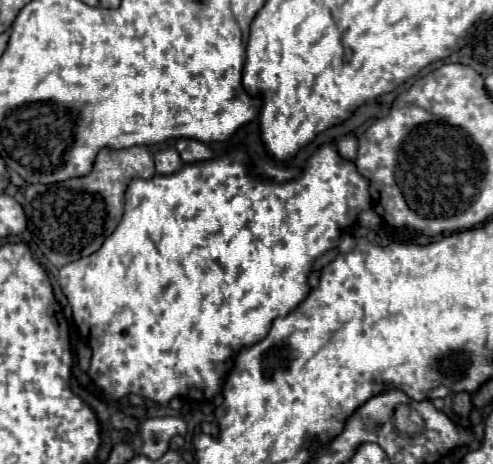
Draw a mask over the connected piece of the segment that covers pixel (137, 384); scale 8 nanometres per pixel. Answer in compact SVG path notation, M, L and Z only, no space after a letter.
M322 146L318 148L310 160L308 166L304 168L304 174L292 182L286 184L264 184L264 180L252 178L248 174L250 158L244 150L236 148L220 158L198 162L198 164L184 164L178 172L170 176L160 176L156 174L150 180L132 180L126 190L126 206L124 206L124 216L116 230L104 240L98 252L84 256L76 262L70 262L60 268L58 274L58 284L68 298L68 304L72 308L72 318L74 324L80 330L80 336L84 336L92 348L92 358L90 358L90 370L88 376L90 380L100 386L104 392L108 392L112 398L120 400L128 394L140 394L144 398L150 398L158 404L168 404L174 396L186 397L191 402L206 402L212 400L222 392L224 378L234 366L234 356L246 348L256 344L266 336L270 330L272 320L280 314L290 314L294 308L306 300L310 286L308 286L308 274L312 272L312 264L316 262L318 256L328 252L330 248L338 246L340 240L340 228L344 230L346 224L356 222L358 214L362 210L370 208L370 192L368 192L368 180L358 174L352 162L346 162L338 156L334 146Z

